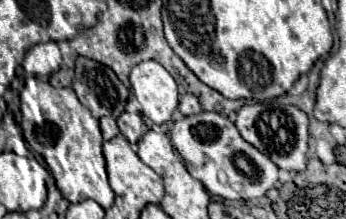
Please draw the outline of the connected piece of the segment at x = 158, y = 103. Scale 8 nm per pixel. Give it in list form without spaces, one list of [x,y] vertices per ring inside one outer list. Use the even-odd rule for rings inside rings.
[[[142,61],[130,71],[132,91],[142,105],[142,113],[154,123],[170,121],[178,107],[178,85],[156,61]]]

